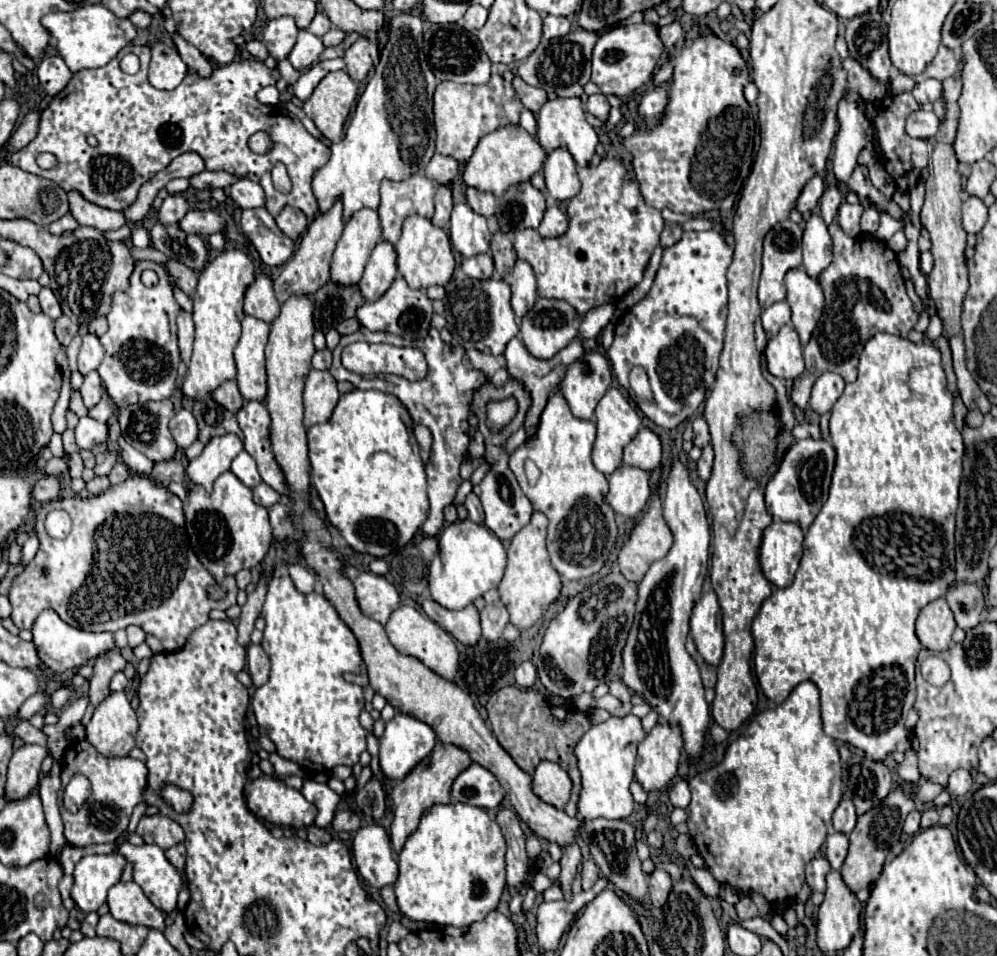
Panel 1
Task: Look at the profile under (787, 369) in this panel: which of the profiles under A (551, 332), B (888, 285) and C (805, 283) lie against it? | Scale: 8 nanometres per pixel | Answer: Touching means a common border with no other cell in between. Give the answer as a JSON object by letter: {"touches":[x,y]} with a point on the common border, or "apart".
{"A":"apart","B":{"touches":[804,365]},"C":{"touches":[798,335]}}

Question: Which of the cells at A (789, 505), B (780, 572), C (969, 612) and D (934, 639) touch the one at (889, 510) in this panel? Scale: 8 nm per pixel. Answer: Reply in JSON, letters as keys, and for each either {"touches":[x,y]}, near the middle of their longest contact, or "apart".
{"A":{"touches":[828,489]},"B":{"touches":[797,566]},"C":{"touches":[949,588]},"D":{"touches":[918,615]}}

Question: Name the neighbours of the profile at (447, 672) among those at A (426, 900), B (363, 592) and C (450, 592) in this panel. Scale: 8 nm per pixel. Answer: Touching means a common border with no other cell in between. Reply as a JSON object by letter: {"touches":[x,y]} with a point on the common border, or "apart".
{"A":"apart","B":{"touches":[391,612]},"C":"apart"}

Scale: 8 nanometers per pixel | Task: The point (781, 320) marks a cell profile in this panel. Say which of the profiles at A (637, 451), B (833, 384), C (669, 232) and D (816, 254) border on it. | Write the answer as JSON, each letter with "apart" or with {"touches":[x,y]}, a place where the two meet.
{"A":"apart","B":"apart","C":"apart","D":"apart"}

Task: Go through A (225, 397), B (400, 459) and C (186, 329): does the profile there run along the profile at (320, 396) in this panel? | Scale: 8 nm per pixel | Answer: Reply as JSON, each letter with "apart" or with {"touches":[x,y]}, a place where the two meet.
{"A":"apart","B":{"touches":[329,416]},"C":"apart"}

